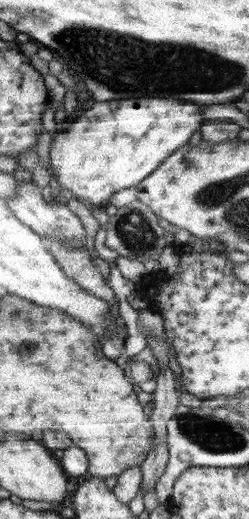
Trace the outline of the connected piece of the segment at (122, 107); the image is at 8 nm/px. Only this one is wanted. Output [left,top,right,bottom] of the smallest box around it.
[50,98,205,209]

